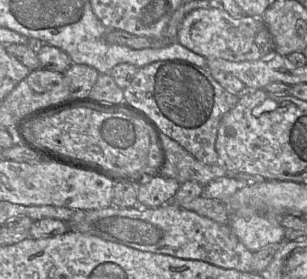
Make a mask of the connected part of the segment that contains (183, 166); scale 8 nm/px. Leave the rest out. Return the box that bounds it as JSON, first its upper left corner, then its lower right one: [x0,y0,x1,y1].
[158,132,229,187]

